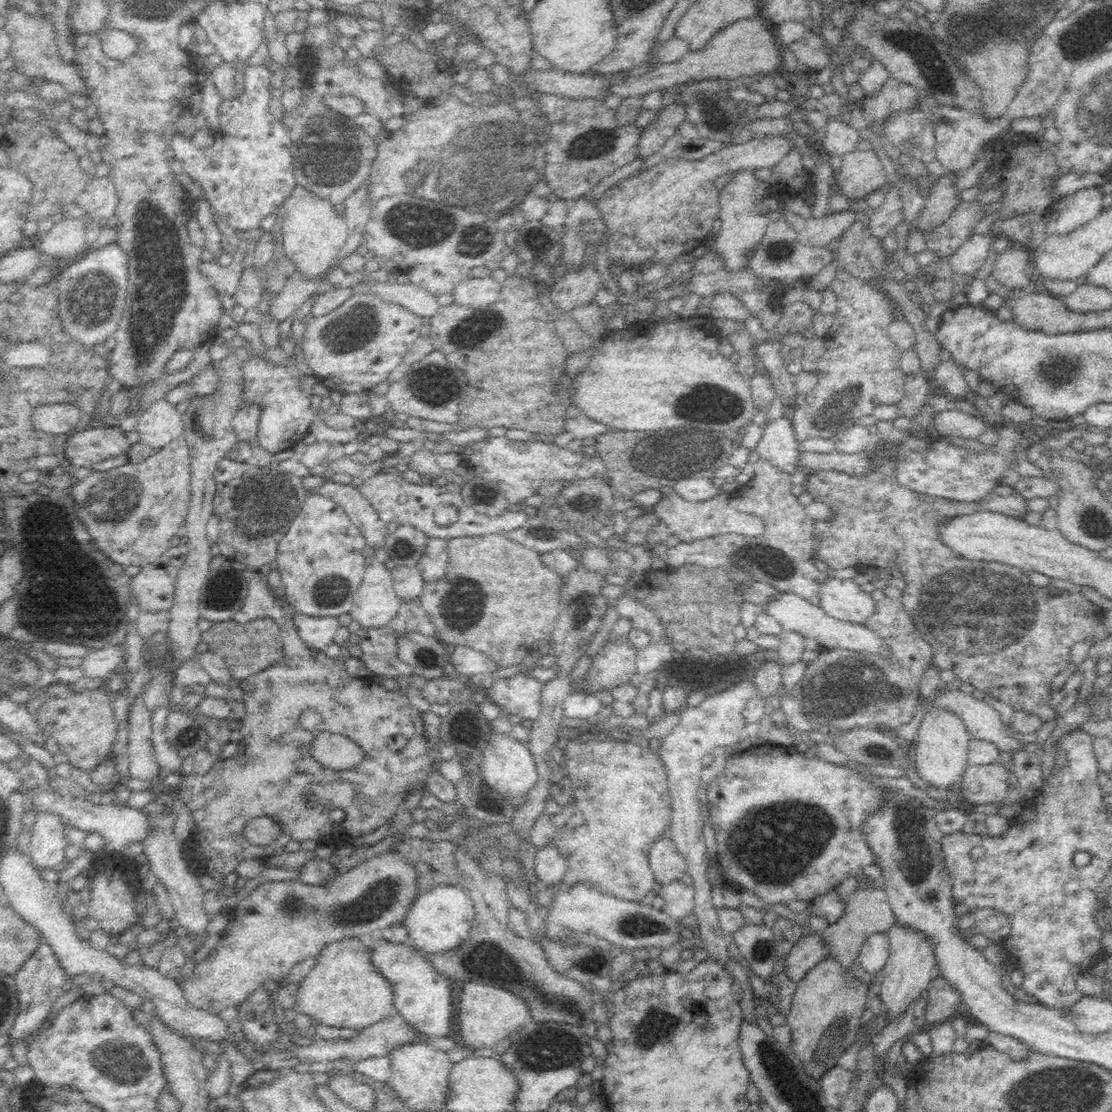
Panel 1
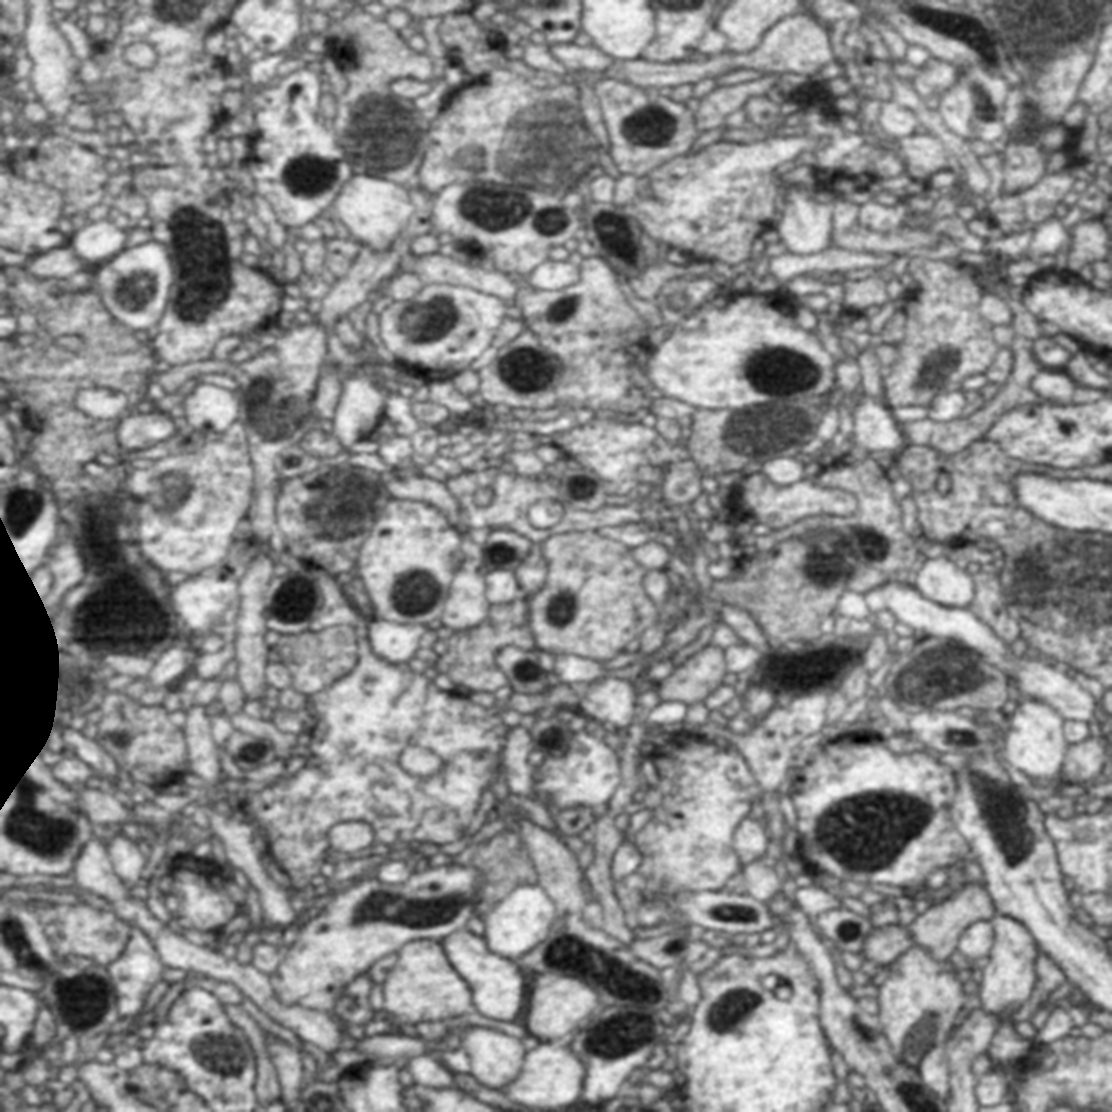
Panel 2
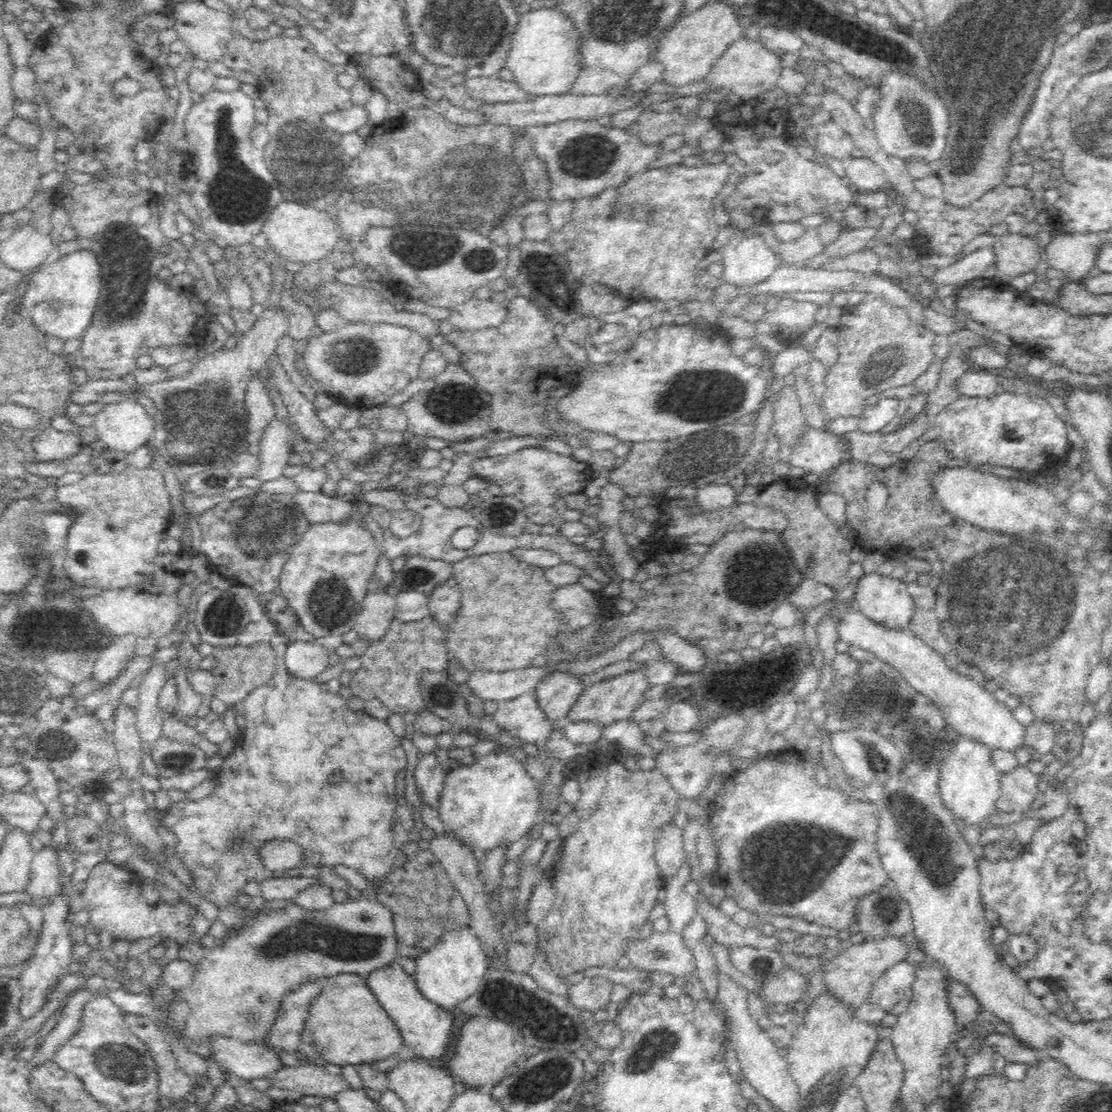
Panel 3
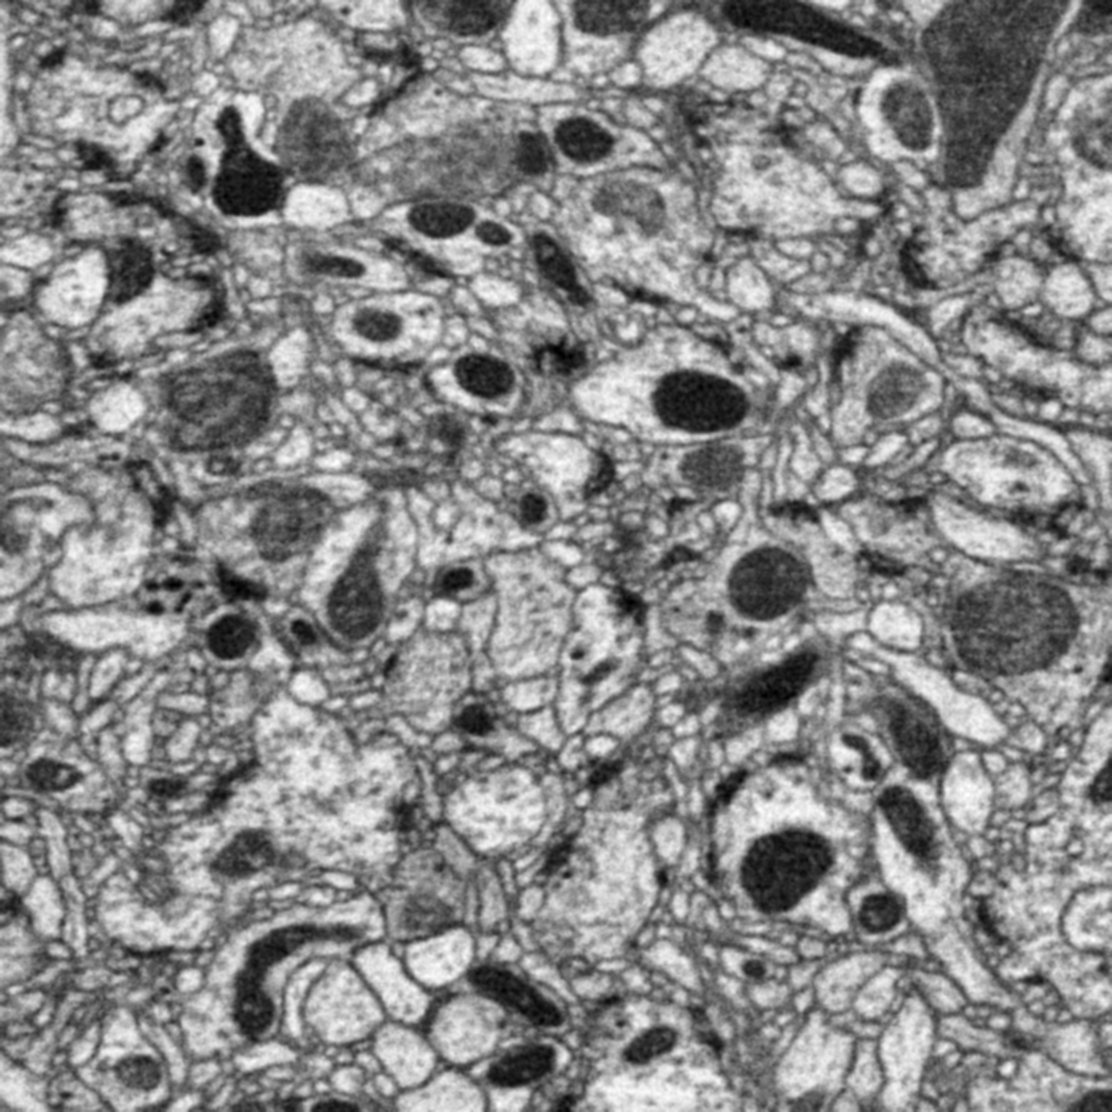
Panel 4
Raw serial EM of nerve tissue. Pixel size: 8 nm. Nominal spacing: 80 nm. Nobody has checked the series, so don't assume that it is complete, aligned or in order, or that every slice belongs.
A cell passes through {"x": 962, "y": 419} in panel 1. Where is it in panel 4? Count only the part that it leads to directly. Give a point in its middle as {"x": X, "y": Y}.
{"x": 967, "y": 426}

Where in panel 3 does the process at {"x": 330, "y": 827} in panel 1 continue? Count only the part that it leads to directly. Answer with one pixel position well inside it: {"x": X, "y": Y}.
{"x": 277, "y": 781}

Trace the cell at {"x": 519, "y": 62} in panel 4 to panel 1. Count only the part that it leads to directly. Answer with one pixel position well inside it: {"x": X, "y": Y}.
{"x": 573, "y": 26}

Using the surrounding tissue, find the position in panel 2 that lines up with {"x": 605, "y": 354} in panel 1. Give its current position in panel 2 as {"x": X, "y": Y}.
{"x": 685, "y": 328}

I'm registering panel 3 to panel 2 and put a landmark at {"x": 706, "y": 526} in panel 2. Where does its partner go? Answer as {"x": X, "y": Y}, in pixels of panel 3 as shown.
{"x": 631, "y": 545}

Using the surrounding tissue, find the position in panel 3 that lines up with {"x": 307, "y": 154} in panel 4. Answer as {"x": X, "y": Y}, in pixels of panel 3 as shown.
{"x": 301, "y": 173}

